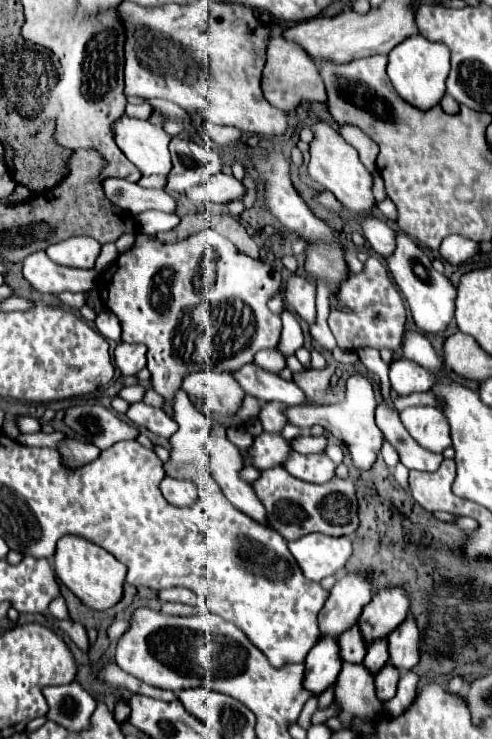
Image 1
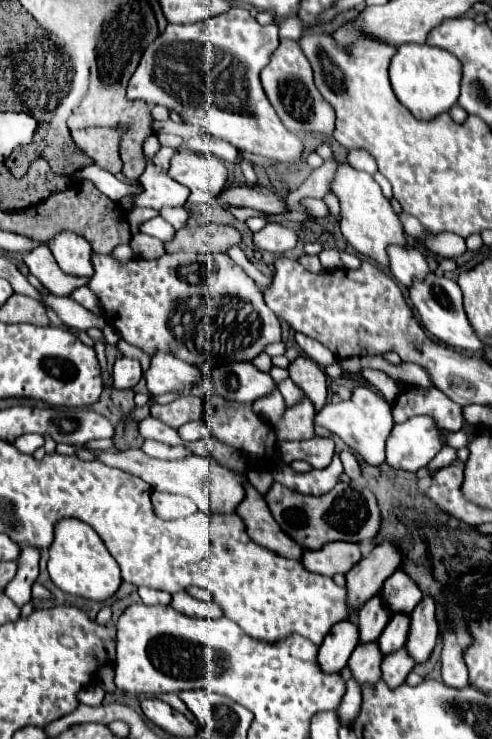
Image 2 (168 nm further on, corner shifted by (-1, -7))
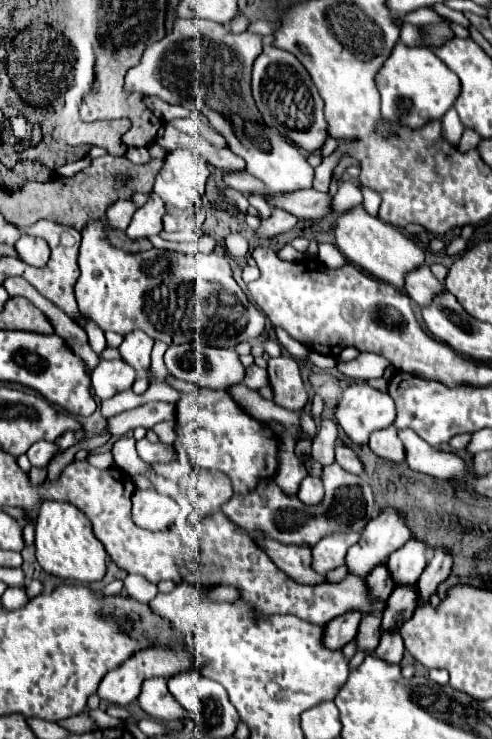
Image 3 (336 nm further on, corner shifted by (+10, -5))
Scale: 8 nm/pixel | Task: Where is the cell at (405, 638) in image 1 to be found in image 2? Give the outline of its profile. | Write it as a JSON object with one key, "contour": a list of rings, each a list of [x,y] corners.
{"contour":[[[423,597],[421,603],[411,613],[411,629],[405,645],[417,663],[427,661],[435,647],[437,635],[439,625],[435,619],[435,601],[431,601],[431,597]]]}

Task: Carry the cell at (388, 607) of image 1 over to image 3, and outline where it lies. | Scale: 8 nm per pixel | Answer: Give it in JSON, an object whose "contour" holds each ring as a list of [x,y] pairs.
{"contour":[[[410,539],[402,549],[392,553],[386,567],[394,585],[414,585],[426,567],[426,545]]]}

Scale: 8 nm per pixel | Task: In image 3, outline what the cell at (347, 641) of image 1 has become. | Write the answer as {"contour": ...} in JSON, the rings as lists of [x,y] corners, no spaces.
{"contour":[[[378,565],[368,577],[366,577],[366,587],[372,599],[382,599],[386,601],[394,589],[392,581],[388,581],[388,571],[384,569],[384,565]]]}

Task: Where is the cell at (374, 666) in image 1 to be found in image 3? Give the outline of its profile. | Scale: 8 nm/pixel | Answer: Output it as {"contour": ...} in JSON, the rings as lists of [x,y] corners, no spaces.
{"contour":[[[394,587],[392,595],[386,601],[384,613],[382,613],[382,631],[396,631],[404,621],[412,617],[416,609],[416,587],[404,589],[404,587]]]}

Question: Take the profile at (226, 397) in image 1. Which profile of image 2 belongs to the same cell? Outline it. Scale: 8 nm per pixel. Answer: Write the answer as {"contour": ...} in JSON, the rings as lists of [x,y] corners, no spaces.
{"contour":[[[155,351],[151,357],[149,369],[143,373],[147,381],[147,389],[151,395],[163,395],[169,391],[177,391],[185,385],[191,385],[199,379],[199,369],[183,363],[171,353]]]}

